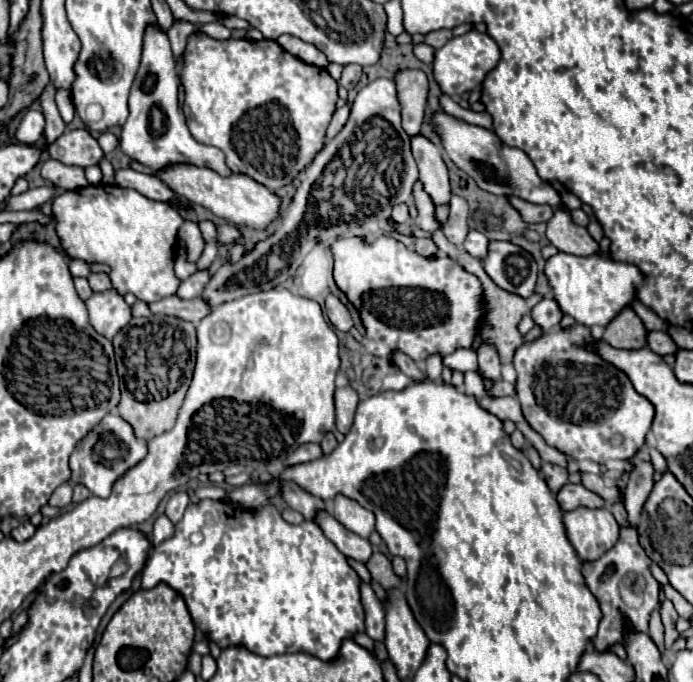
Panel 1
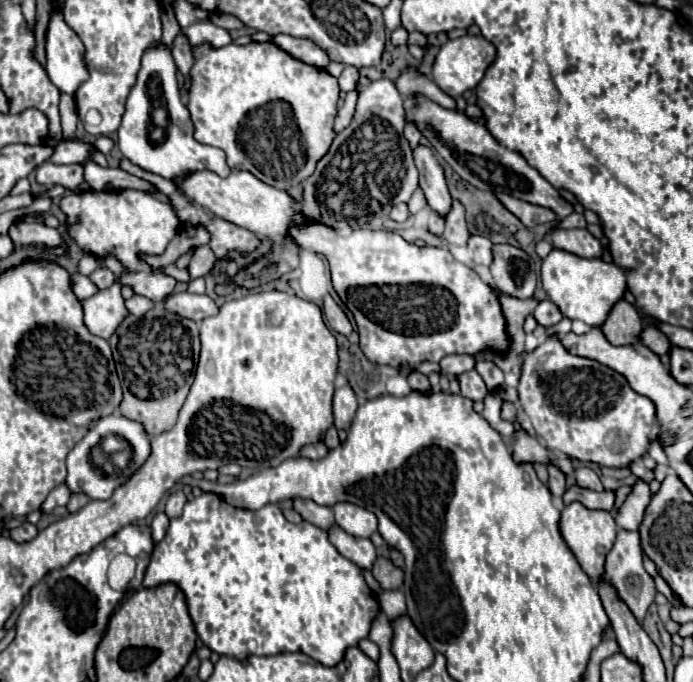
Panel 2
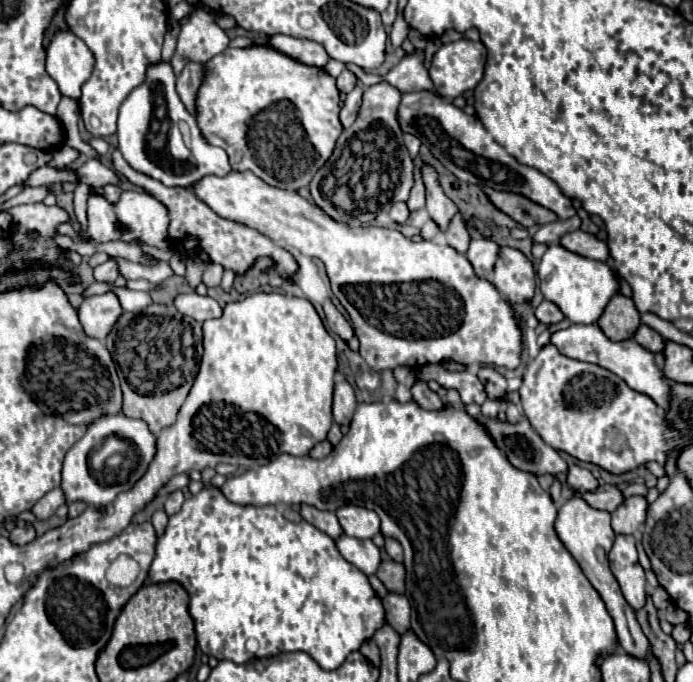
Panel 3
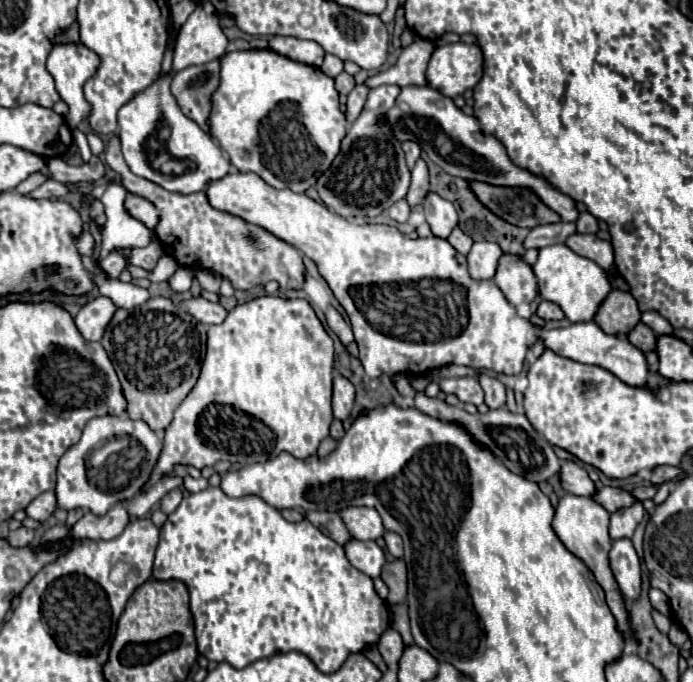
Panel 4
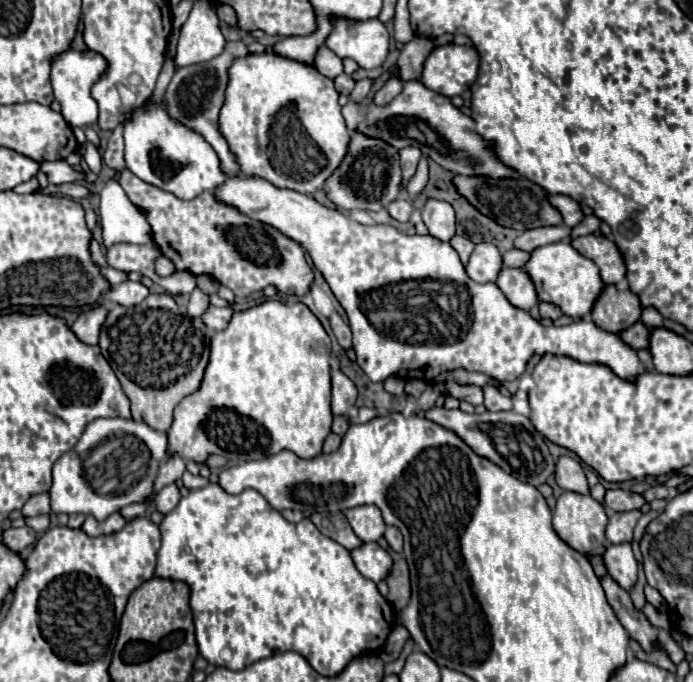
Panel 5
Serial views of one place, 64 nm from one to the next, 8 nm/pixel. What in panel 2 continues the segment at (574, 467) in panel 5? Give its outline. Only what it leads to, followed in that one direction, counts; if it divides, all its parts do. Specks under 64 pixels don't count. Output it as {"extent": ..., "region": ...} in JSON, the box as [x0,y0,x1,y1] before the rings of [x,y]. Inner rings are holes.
{"extent":[576,468,604,492],"region":[[[578,468],[576,470],[576,484],[582,486],[582,488],[588,488],[588,490],[596,490],[596,492],[602,492],[604,490],[600,478],[590,468]]]}

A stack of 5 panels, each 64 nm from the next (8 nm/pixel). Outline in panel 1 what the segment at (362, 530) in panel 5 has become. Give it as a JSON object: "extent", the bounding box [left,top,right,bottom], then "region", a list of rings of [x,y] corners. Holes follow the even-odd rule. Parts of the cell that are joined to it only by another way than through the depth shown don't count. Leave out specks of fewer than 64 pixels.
{"extent":[332,496,374,538],"region":[[[336,496],[332,500],[332,514],[350,532],[362,538],[368,538],[374,530],[374,514],[356,504],[356,500],[348,500],[348,496]]]}

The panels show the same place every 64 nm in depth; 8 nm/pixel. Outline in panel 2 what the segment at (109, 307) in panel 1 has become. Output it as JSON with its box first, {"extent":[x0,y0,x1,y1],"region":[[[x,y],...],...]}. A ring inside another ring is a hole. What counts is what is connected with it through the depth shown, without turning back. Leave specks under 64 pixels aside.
{"extent":[82,282,128,340],"region":[[[114,282],[110,288],[100,290],[82,302],[84,324],[92,334],[108,340],[108,336],[112,336],[112,332],[116,332],[116,328],[124,322],[124,316],[128,316],[120,288],[122,286]]]}

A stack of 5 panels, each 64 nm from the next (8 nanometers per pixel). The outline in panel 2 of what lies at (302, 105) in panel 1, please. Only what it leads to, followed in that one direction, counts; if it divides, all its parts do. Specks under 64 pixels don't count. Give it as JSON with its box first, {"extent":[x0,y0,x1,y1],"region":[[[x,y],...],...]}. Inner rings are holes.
{"extent":[186,42,340,190],"region":[[[232,42],[224,48],[198,44],[192,48],[192,54],[194,64],[190,68],[186,108],[194,124],[196,140],[224,150],[232,170],[248,170],[268,186],[286,190],[308,178],[334,140],[332,122],[340,92],[338,80],[322,68],[312,68],[288,56],[288,52],[276,48],[274,42],[250,42],[246,46]]]}

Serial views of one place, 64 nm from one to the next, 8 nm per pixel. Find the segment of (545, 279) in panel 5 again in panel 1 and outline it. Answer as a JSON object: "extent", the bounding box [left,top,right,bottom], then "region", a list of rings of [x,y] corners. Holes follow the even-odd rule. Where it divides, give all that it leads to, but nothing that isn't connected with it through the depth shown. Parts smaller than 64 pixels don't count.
{"extent":[546,252,644,328],"region":[[[558,252],[546,262],[546,276],[564,314],[570,314],[584,326],[602,328],[606,328],[620,314],[620,308],[632,308],[632,302],[636,300],[636,288],[640,288],[644,282],[644,274],[634,264],[616,262],[598,254],[574,256],[566,252]]]}

